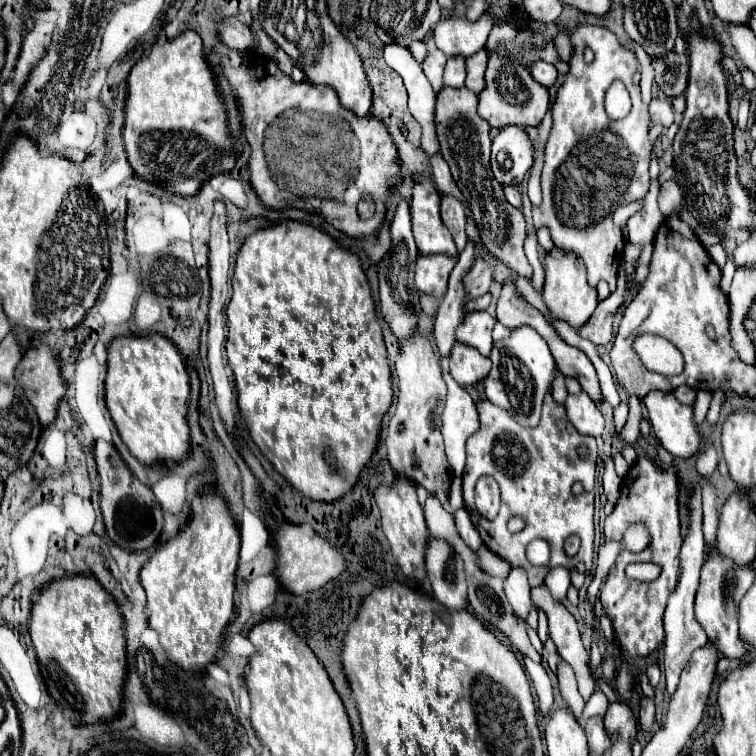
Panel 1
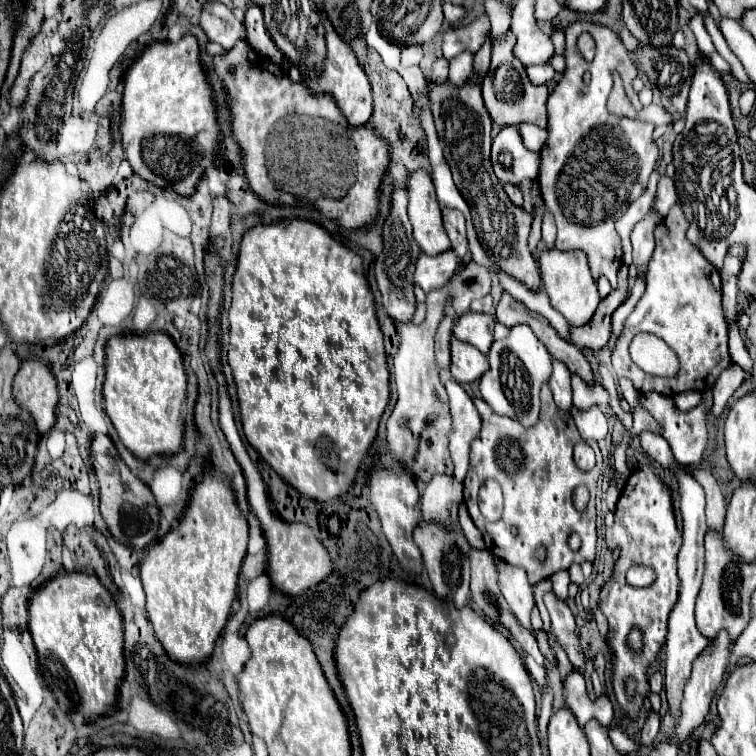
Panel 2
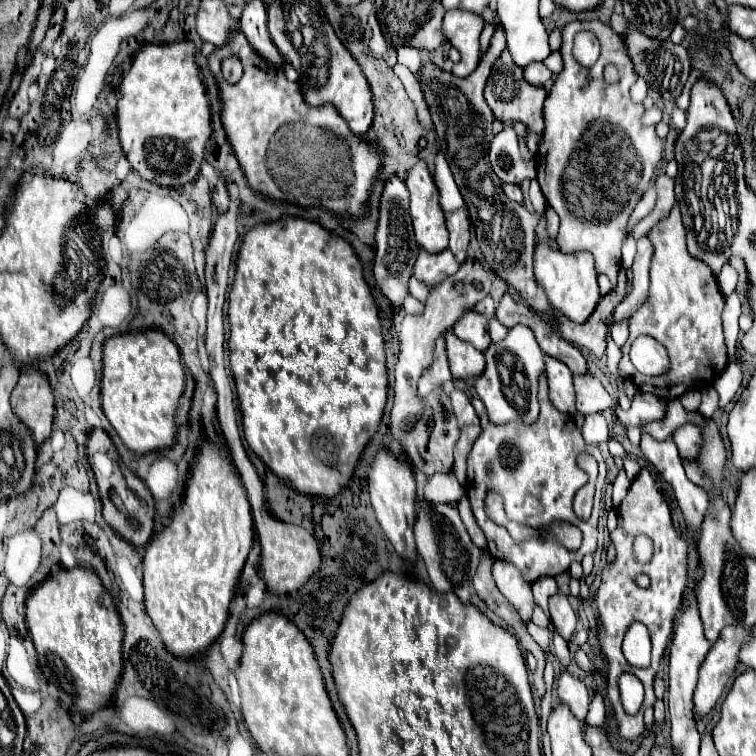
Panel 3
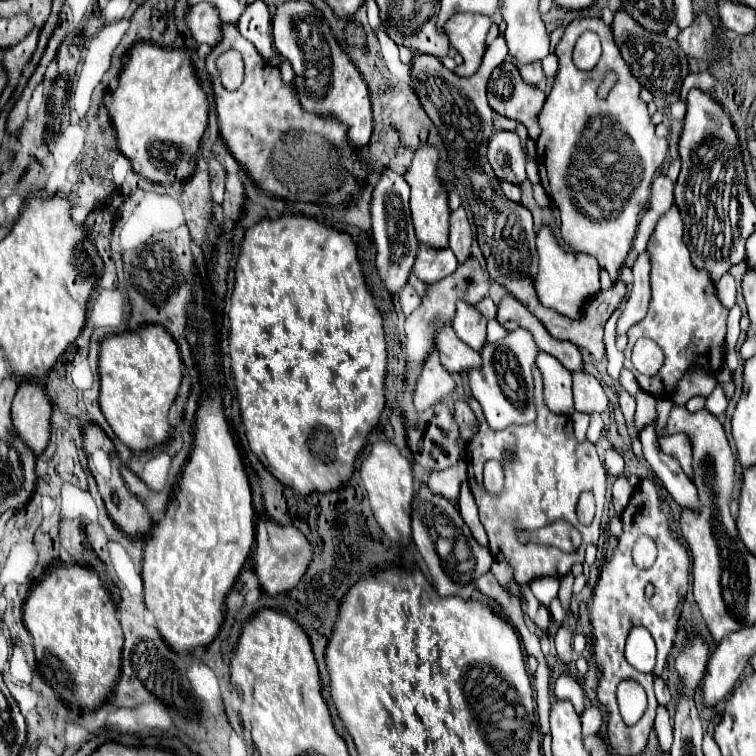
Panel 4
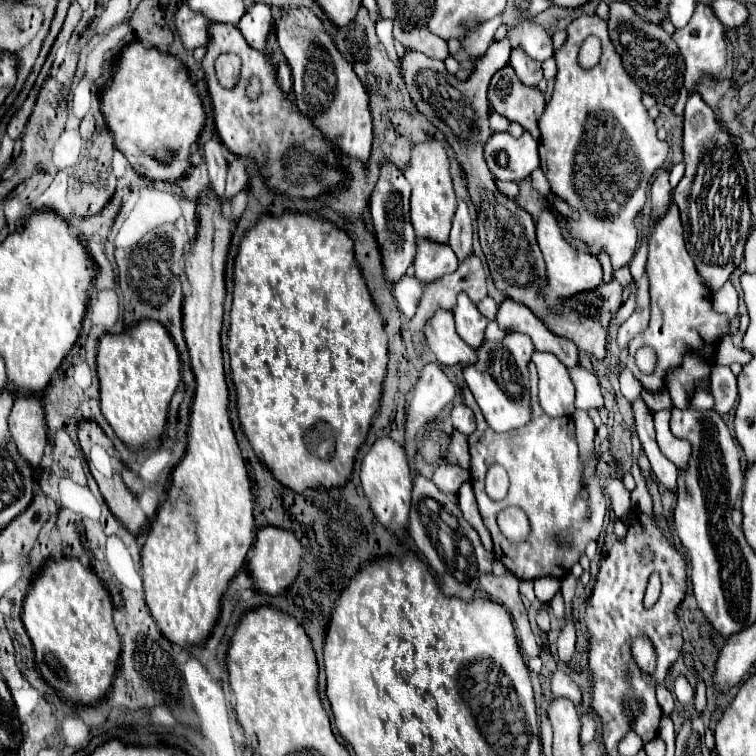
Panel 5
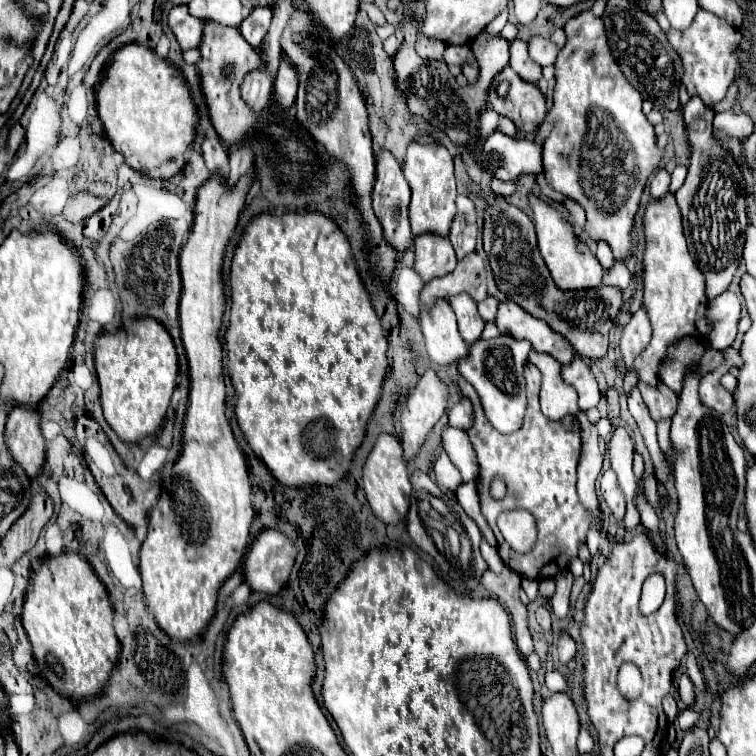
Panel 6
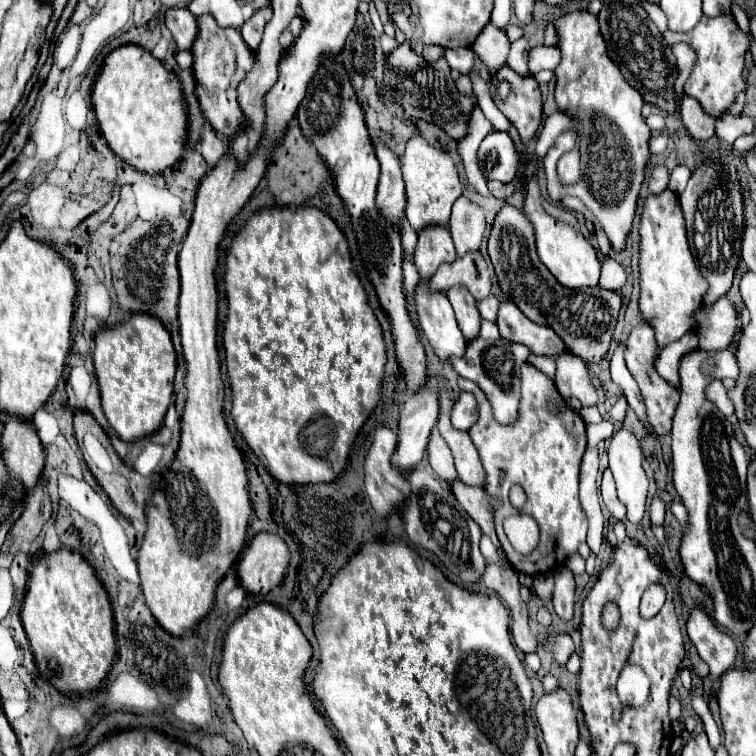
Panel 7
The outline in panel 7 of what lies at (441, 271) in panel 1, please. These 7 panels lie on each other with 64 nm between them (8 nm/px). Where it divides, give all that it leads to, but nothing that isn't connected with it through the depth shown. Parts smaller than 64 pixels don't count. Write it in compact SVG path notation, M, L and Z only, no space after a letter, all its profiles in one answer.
M428 226L418 232L418 244L414 252L414 266L424 282L428 282L440 264L450 264L456 260L456 250L448 228Z

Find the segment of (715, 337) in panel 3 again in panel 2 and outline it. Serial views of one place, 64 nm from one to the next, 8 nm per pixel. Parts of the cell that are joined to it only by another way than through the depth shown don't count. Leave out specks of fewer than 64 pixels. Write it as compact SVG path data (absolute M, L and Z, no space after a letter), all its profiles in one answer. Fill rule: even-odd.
M680 204L672 206L668 216L656 226L656 248L646 272L646 292L636 302L632 314L624 322L624 330L612 350L612 364L618 376L632 380L638 392L660 392L676 396L692 386L710 388L716 384L722 370L732 364L728 354L728 330L720 296L720 274L704 258L704 254L686 238L688 222ZM638 332L654 332L680 358L680 374L674 378L652 378L632 362L628 354L630 340Z

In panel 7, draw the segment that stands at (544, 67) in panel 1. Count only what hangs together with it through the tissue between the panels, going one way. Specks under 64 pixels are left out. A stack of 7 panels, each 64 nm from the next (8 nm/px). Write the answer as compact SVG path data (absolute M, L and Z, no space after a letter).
M524 38L516 40L510 44L510 54L508 54L508 66L520 74L520 76L530 76L530 70L528 70L528 42Z

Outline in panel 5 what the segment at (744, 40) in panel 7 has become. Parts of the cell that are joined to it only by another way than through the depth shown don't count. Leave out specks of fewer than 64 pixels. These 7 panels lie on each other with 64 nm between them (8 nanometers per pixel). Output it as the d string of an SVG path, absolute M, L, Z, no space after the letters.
M698 4L690 24L686 28L674 32L672 38L678 44L678 50L686 62L686 76L684 76L686 88L694 90L694 82L700 82L704 78L716 80L718 74L724 70L724 66L726 66L726 36L724 34L726 34L726 28L712 14L712 10L708 6L702 6L702 4Z

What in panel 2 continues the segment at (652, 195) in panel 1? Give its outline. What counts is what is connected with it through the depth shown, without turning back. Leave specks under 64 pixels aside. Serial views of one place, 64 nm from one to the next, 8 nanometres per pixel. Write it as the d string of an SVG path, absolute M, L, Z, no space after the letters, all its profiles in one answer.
M654 208L648 210L648 214L634 224L630 232L632 248L634 248L634 262L638 264L638 276L646 274L646 264L654 252L654 228L658 226L662 218L656 214Z

